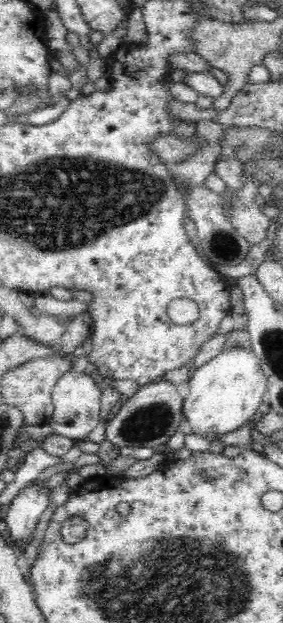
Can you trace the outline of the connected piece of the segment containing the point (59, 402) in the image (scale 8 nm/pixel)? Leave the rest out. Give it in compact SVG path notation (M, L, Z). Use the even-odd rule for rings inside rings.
M72 369L57 379L52 393L54 415L50 424L52 433L70 437L73 440L84 439L97 427L101 411L102 390L85 371L74 372Z

